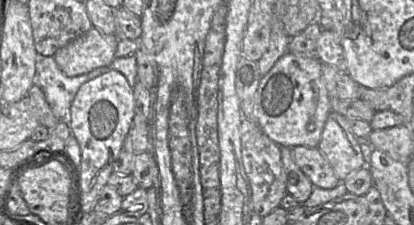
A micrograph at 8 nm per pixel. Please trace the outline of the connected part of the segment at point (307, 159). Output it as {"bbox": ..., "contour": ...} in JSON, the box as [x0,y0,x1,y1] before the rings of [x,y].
{"bbox":[292,146,342,189],"contour":[[[294,146],[292,147],[292,156],[295,163],[308,176],[315,187],[333,189],[342,182],[317,147]]]}

